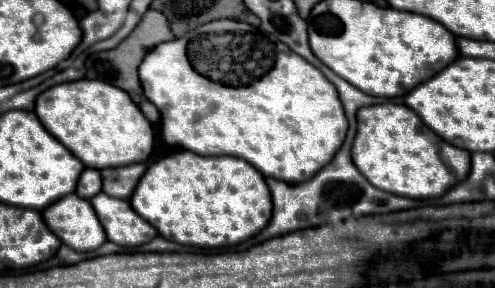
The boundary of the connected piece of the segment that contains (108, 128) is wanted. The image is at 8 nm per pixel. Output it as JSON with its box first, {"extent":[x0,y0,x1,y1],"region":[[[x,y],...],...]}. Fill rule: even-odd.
{"extent":[36,80,154,168],"region":[[[76,80],[48,88],[36,98],[36,116],[44,128],[58,138],[86,168],[116,168],[146,162],[154,146],[152,124],[144,118],[142,110],[130,96],[98,80]]]}

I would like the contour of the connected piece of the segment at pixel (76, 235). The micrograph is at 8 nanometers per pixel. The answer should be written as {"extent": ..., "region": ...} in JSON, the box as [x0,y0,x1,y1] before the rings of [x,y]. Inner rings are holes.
{"extent":[42,194,106,252],"region":[[[76,194],[50,204],[42,210],[42,216],[60,242],[78,252],[96,250],[106,242],[106,232],[92,204],[88,200],[80,200]]]}

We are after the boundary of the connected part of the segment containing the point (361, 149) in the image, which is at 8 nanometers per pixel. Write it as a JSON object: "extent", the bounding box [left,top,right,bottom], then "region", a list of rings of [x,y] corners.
{"extent":[352,104,470,198],"region":[[[376,104],[358,110],[358,134],[352,146],[356,168],[380,190],[406,198],[440,198],[470,172],[470,152],[436,136],[416,112],[404,104]]]}

